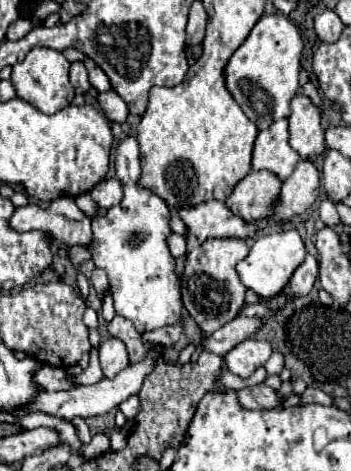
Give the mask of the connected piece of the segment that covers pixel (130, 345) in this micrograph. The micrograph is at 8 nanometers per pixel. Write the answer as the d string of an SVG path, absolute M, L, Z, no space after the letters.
M115 314L115 318L109 322L109 334L119 338L127 346L131 364L139 362L139 358L143 358L143 354L147 354L147 350L151 348L151 344L141 342L141 334L135 330L133 322L119 314Z

